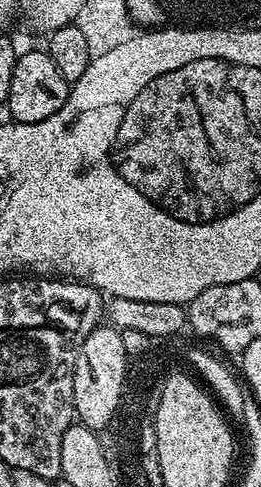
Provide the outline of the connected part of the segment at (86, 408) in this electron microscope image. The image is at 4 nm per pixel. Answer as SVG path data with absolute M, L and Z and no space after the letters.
M102 323L87 335L87 339L83 339L73 376L73 412L80 424L99 426L109 420L113 406L125 393L125 361L127 354L121 330L114 329L112 325Z

